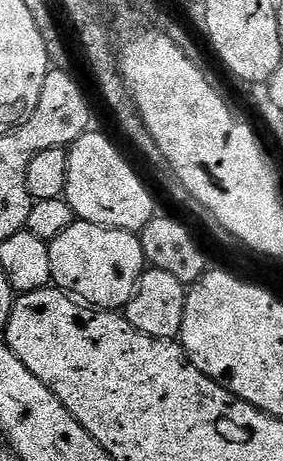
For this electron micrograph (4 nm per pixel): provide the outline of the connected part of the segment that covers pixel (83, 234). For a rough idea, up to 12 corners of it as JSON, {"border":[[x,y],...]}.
{"border":[[79,219],[48,242],[52,285],[120,311],[146,268],[125,229]]}

